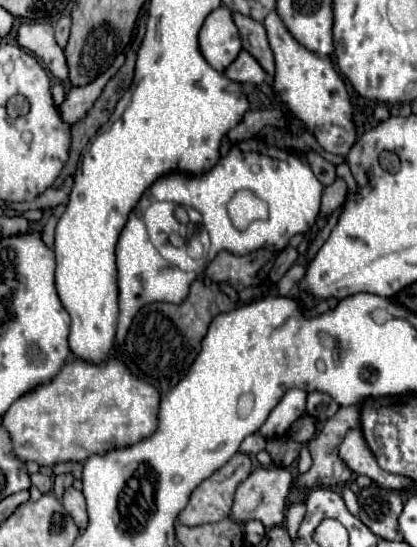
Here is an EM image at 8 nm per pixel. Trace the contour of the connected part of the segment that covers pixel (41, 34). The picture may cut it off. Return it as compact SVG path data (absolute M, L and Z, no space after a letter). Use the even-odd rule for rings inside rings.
M23 23L17 31L17 41L23 49L31 51L33 55L37 55L43 65L59 79L59 81L67 81L69 73L67 73L67 63L65 63L65 53L63 49L55 43L53 39L53 25L49 23Z

